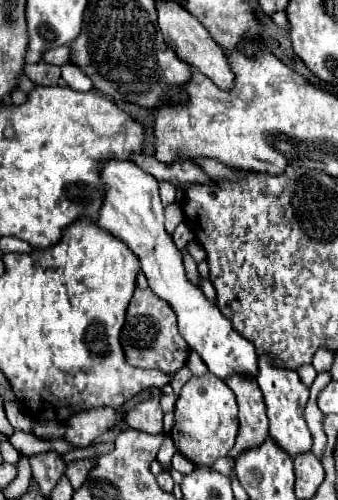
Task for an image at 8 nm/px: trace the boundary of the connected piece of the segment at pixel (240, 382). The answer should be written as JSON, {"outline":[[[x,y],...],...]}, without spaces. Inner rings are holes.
{"outline":[[[233,375],[227,379],[229,389],[237,397],[239,405],[239,435],[235,447],[229,451],[229,457],[235,461],[243,451],[259,447],[269,437],[269,419],[265,413],[263,395],[255,379]]]}

